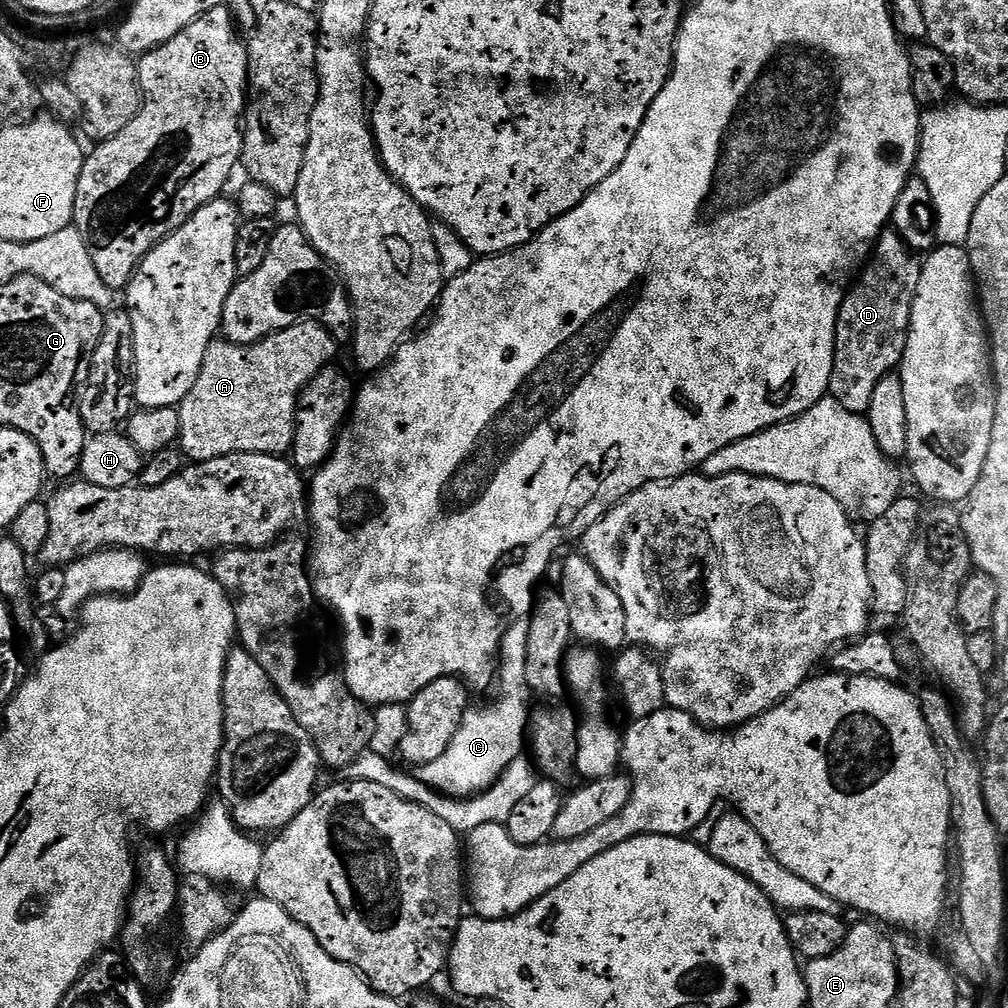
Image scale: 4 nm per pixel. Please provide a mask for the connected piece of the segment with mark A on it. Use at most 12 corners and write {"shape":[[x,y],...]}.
{"shape":[[297,322],[212,340],[178,405],[181,453],[287,453],[338,342]]}

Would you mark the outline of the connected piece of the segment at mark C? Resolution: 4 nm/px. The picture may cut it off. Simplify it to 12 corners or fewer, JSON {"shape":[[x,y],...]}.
{"shape":[[530,626],[502,634],[496,697],[469,707],[418,777],[443,796],[487,791],[530,732]]}

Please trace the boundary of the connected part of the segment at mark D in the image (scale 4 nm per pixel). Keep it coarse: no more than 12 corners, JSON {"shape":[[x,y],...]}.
{"shape":[[875,240],[836,323],[828,396],[867,413],[899,369],[921,257]]}

